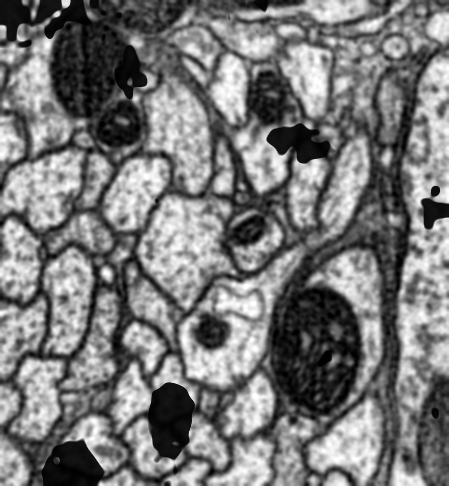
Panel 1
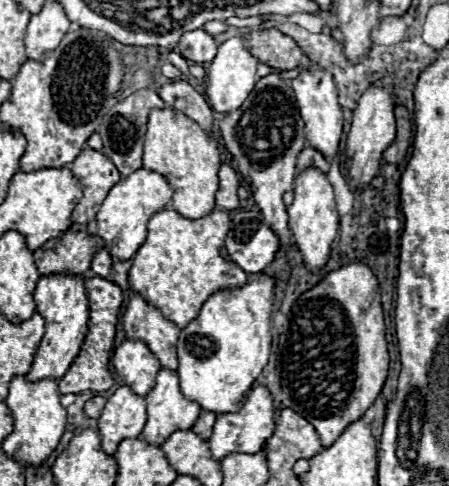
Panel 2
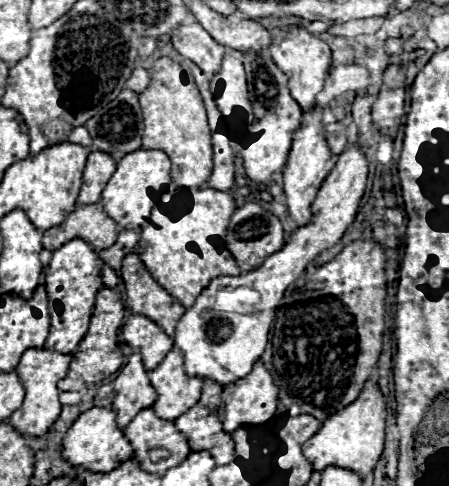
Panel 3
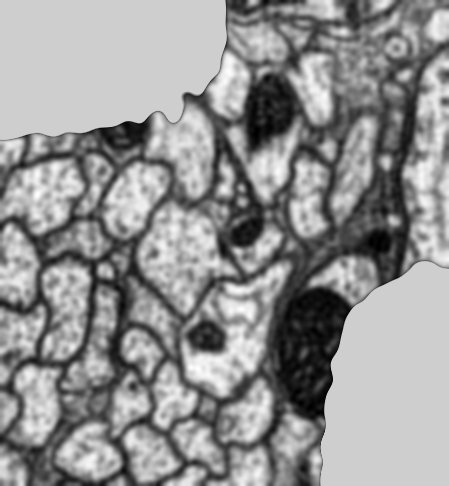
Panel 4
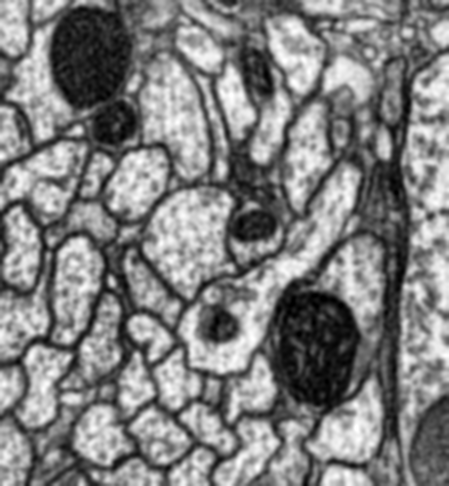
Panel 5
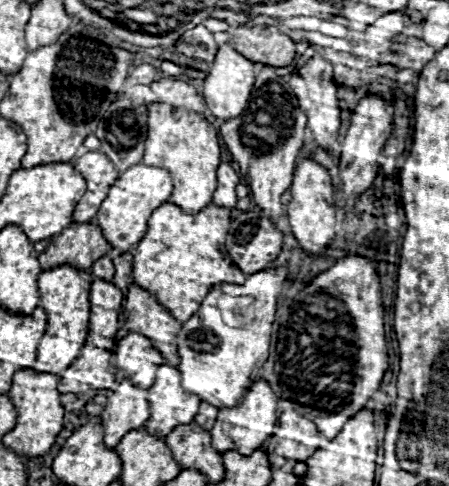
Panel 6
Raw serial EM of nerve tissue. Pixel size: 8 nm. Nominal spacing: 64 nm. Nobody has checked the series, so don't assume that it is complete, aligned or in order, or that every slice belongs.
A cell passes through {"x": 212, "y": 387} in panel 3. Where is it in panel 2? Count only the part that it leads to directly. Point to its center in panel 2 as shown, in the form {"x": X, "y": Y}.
{"x": 204, "y": 426}

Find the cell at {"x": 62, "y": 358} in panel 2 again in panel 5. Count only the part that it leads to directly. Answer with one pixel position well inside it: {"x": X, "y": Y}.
{"x": 79, "y": 277}

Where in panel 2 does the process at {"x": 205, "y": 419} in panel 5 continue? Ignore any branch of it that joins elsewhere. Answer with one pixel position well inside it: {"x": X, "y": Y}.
{"x": 189, "y": 452}

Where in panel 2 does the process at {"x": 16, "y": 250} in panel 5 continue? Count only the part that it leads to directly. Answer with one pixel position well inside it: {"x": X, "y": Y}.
{"x": 13, "y": 275}

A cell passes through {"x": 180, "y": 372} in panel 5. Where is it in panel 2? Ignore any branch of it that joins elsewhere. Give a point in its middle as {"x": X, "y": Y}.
{"x": 168, "y": 410}

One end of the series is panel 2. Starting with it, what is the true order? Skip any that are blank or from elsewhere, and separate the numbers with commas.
2, 6, 4, 1, 3, 5

